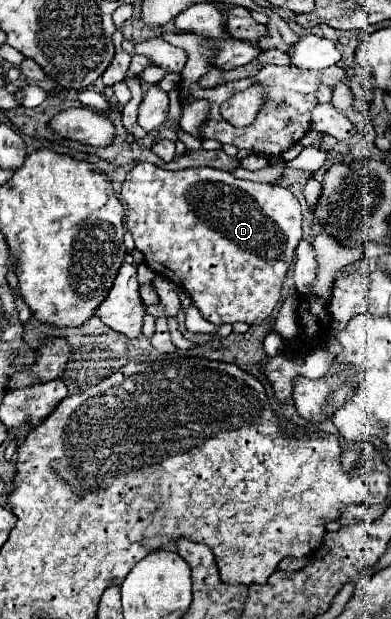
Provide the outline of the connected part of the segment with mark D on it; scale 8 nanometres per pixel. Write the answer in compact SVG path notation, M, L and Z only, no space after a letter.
M137 163L127 173L121 195L127 201L127 227L145 255L145 263L155 273L179 283L207 321L213 325L235 321L257 325L271 315L293 251L301 241L301 205L289 189L235 179L231 173L211 167L167 171L153 163Z

